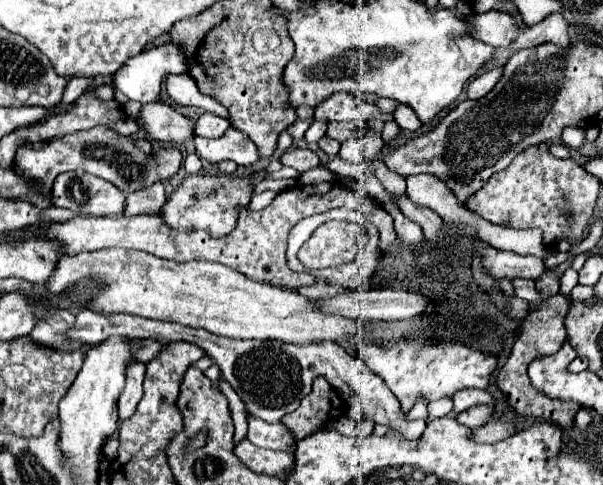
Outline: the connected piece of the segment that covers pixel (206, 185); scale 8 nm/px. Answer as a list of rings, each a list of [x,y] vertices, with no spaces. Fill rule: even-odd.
[[[192,174],[186,176],[184,182],[176,192],[168,196],[162,206],[162,220],[174,230],[190,232],[190,230],[204,230],[214,238],[222,238],[236,228],[238,208],[246,208],[250,204],[254,192],[252,176],[248,174]]]

